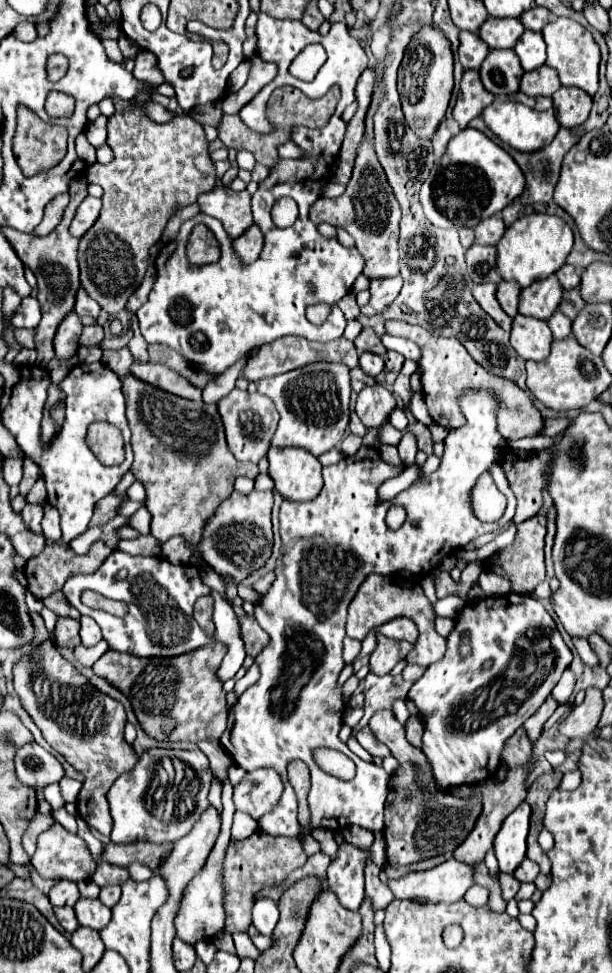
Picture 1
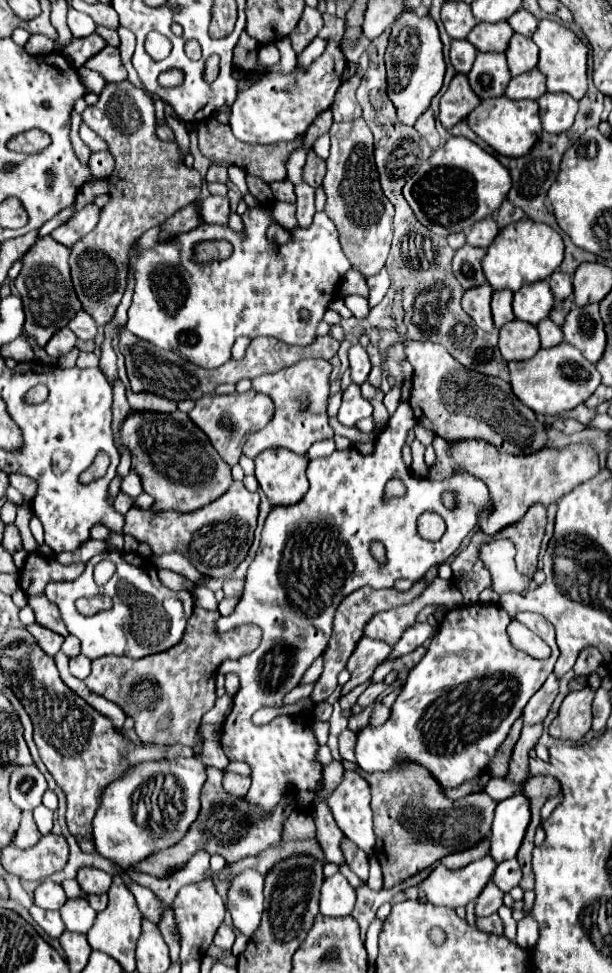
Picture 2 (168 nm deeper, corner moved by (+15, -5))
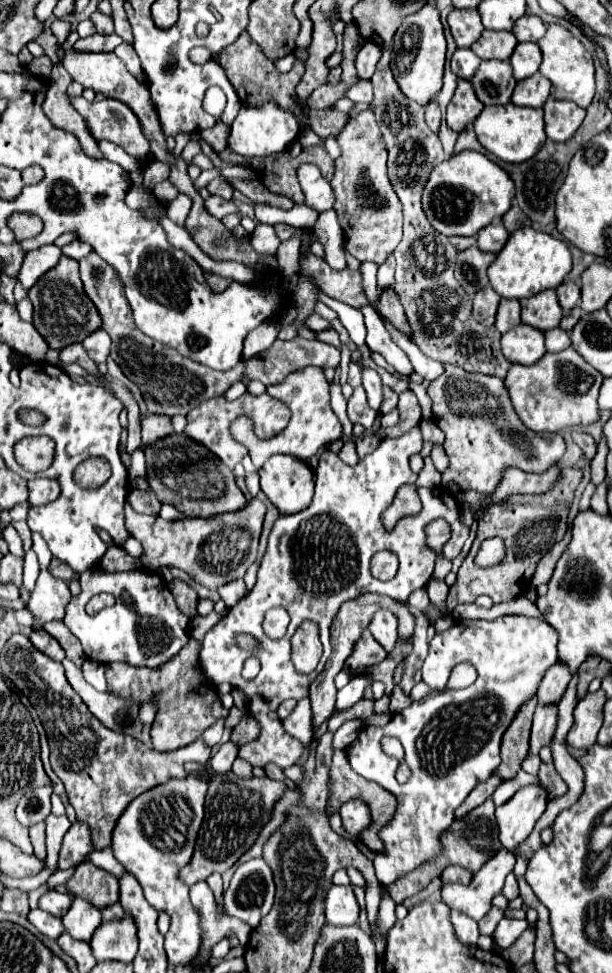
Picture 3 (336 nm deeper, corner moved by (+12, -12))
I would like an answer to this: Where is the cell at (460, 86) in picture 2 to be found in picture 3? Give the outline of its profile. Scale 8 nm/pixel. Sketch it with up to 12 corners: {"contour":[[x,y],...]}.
{"contour":[[458,79],[446,123],[460,133],[484,105],[472,83]]}

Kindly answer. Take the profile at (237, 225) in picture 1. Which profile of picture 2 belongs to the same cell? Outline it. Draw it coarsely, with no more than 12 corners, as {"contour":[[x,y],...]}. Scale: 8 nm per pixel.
{"contour":[[209,196],[199,202],[205,224],[229,222],[229,198]]}

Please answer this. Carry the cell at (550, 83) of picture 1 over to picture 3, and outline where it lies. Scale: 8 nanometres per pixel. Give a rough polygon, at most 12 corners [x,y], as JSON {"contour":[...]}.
{"contour":[[540,73],[516,85],[512,103],[542,107],[550,81]]}

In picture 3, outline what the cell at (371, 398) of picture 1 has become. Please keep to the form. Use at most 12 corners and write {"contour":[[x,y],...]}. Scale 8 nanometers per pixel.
{"contour":[[364,387],[348,401],[348,417],[370,429],[378,413],[366,401]]}

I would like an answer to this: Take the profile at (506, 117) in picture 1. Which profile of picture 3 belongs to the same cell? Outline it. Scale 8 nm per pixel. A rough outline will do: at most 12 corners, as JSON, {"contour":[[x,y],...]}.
{"contour":[[484,107],[478,141],[508,163],[544,145],[542,109]]}

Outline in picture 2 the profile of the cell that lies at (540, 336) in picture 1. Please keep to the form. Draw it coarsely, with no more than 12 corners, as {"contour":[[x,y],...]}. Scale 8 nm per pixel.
{"contour":[[523,320],[507,322],[499,350],[507,362],[533,358],[537,328]]}

